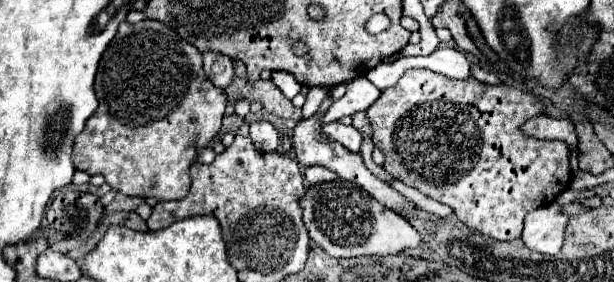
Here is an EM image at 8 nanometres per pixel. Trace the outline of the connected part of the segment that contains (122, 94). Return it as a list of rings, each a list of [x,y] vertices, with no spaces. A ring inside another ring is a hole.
[[[160,21],[120,23],[120,29],[100,59],[96,73],[96,97],[100,107],[86,121],[86,129],[74,139],[74,167],[88,175],[102,175],[106,183],[130,197],[154,197],[178,201],[190,189],[190,165],[198,147],[206,147],[220,131],[228,97],[212,85],[202,71],[200,51]]]

